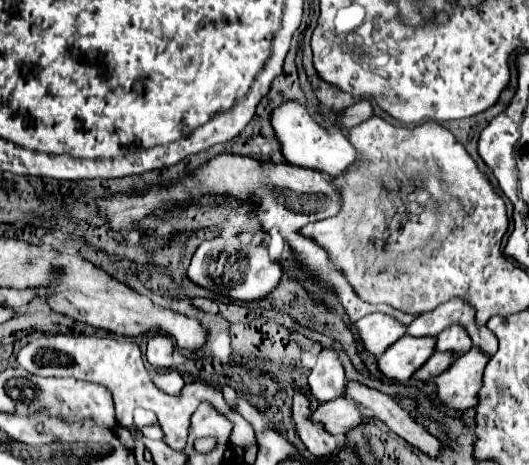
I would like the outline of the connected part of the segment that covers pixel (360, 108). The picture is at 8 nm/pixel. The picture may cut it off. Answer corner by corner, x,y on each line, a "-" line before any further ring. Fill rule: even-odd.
361,99
359,103
355,103
355,105
351,105
351,107
347,107
347,109
343,111
343,113
339,115
339,121
341,121
343,127
349,129
349,127
355,127
355,125
367,121
371,115
373,115
371,101
369,101
369,99

